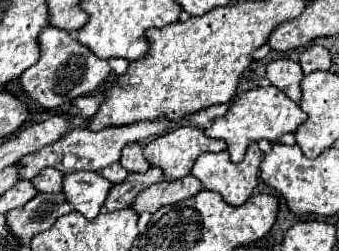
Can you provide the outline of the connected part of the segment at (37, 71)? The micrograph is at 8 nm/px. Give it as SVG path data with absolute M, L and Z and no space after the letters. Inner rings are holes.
M46 27L38 35L38 47L42 49L42 57L36 65L26 69L22 77L18 77L22 91L34 99L44 109L54 109L68 101L74 101L80 95L88 95L96 91L110 75L110 65L104 59L92 55L90 49L78 43L78 39L70 33L64 33L56 27Z

